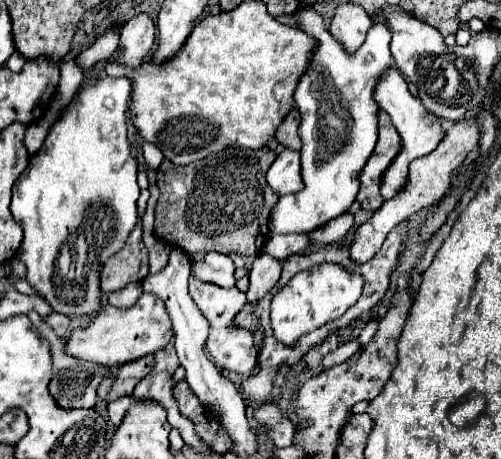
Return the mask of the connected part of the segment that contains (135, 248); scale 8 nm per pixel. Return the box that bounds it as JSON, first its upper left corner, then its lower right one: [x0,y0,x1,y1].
[99,221,149,293]

